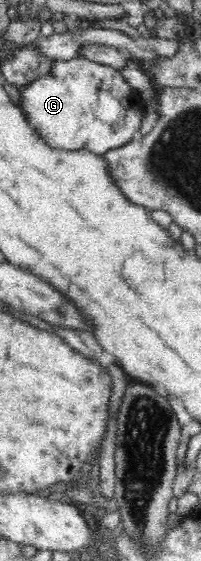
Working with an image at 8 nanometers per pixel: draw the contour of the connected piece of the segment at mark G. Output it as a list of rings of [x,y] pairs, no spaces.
[[[81,56],[67,61],[53,62],[50,69],[35,81],[18,88],[21,95],[20,109],[41,141],[60,150],[87,150],[97,155],[121,147],[138,137],[144,111],[140,94],[123,79],[121,72],[110,65],[101,65]]]

